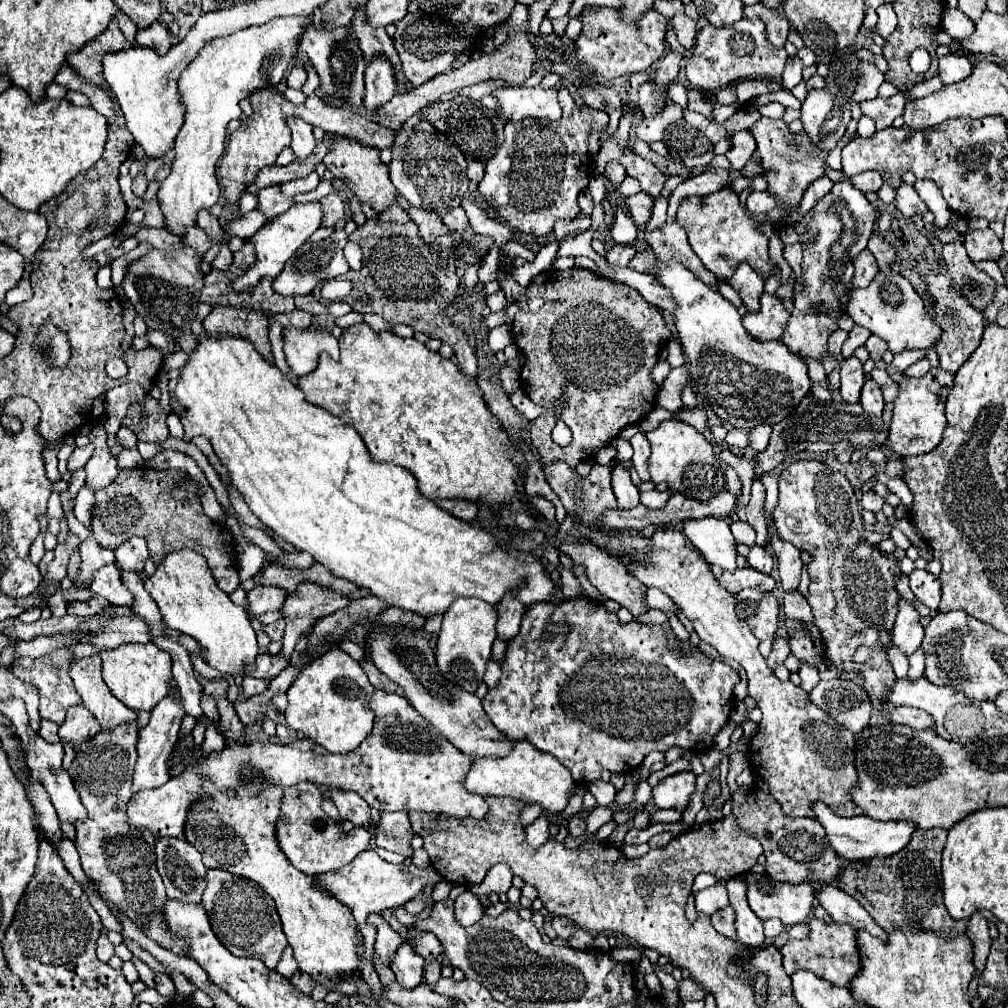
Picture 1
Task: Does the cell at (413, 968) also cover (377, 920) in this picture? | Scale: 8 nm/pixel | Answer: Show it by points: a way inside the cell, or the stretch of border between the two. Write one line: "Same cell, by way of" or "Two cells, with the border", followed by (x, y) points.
Two cells, with the border (390, 966), (392, 956), (395, 955), (395, 951), (398, 951), (399, 945), (403, 943), (405, 938)

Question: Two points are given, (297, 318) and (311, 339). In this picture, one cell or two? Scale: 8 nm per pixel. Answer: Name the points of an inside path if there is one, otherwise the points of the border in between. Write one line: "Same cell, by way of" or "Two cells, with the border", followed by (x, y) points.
Two cells, with the border (284, 328), (297, 328), (303, 330), (313, 326)

